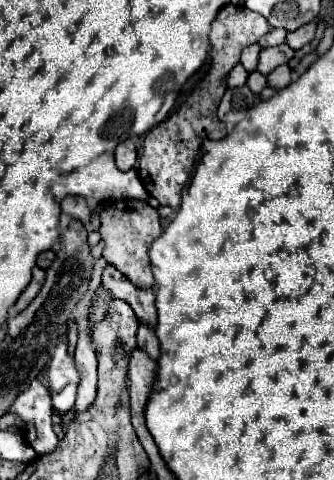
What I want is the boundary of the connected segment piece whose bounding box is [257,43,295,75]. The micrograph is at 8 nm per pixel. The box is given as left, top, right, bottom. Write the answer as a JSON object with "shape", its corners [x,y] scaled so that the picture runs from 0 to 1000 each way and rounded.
{"shape":[[[859,90],[829,94],[829,98],[799,98],[799,102],[787,102],[787,106],[781,106],[769,148],[775,148],[775,152],[787,152],[787,156],[805,156],[823,140],[865,131],[865,127],[871,127],[871,119],[877,119],[877,110],[883,110],[883,106],[877,106]]]}

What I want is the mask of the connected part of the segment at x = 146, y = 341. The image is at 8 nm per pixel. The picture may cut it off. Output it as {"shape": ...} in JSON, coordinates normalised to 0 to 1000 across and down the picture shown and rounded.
{"shape":[[[416,673],[416,690],[410,690],[410,719],[422,727],[440,727],[440,735],[452,735],[458,748],[476,744],[476,710],[458,685],[440,685],[440,677]]]}

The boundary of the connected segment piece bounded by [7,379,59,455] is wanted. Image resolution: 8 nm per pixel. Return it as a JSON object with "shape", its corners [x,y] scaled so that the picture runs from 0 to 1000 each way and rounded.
{"shape":[[[111,790],[93,794],[87,810],[51,823],[51,831],[21,852],[21,860],[57,865],[57,873],[75,881],[75,894],[69,894],[75,915],[117,948],[141,948],[165,940],[177,915],[153,881],[153,860],[159,860],[153,823],[141,806],[129,806]]]}

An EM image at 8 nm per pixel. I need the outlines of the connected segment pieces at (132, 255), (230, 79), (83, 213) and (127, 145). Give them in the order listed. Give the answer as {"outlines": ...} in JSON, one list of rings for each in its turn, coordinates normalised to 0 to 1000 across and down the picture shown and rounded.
{"outlines":[[[[368,415],[344,423],[308,427],[302,448],[302,494],[314,502],[308,535],[320,548],[338,548],[350,560],[362,560],[380,581],[410,598],[452,598],[458,594],[458,569],[446,552],[446,515],[452,506],[482,490],[482,456],[470,435],[440,427],[434,419],[404,415]]],[[[710,131],[710,135],[692,144],[692,152],[680,156],[680,177],[686,177],[686,181],[716,181],[716,177],[728,177],[728,173],[740,169],[740,160],[746,160],[746,152],[734,148],[734,140],[728,140],[722,131]]],[[[219,406],[195,410],[183,419],[183,440],[213,448],[219,456],[237,456],[243,465],[266,465],[266,452],[272,452],[272,440],[266,440],[260,419],[249,410],[219,410]]],[[[392,290],[368,294],[350,302],[350,315],[344,315],[344,335],[350,335],[350,348],[362,356],[386,356],[404,335],[410,335],[410,310],[404,310],[404,298]]]]}

